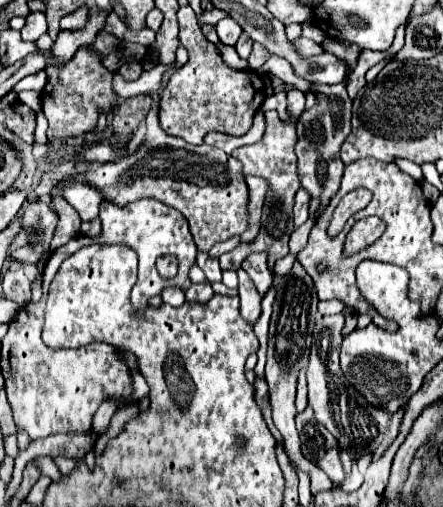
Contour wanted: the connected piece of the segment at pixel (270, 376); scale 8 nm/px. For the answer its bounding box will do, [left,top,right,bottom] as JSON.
[265,261,333,491]

